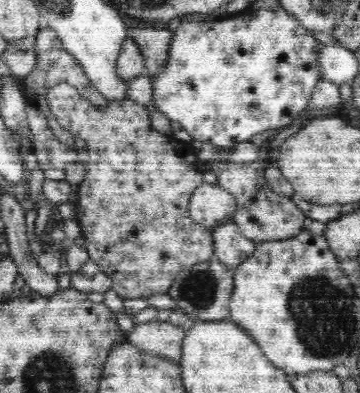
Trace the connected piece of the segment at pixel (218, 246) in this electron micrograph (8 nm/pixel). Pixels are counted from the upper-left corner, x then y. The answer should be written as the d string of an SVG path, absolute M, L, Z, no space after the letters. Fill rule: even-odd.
M225 222L215 229L212 229L214 241L213 258L225 264L227 268L235 269L241 263L253 255L256 243L245 238L238 229L235 222Z

